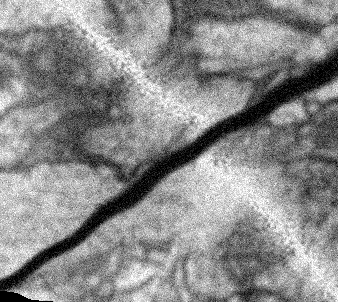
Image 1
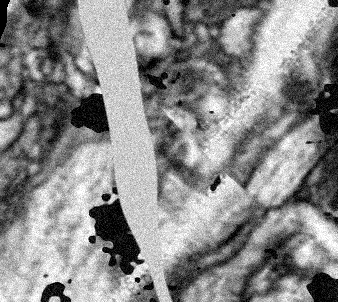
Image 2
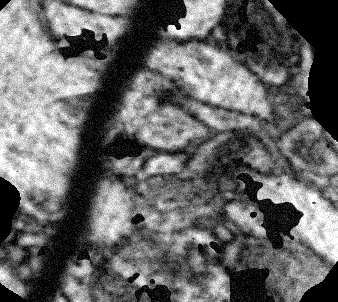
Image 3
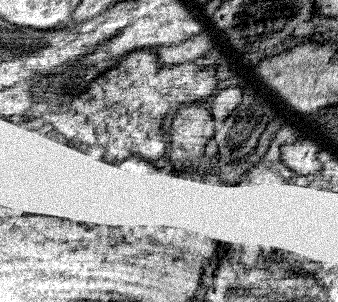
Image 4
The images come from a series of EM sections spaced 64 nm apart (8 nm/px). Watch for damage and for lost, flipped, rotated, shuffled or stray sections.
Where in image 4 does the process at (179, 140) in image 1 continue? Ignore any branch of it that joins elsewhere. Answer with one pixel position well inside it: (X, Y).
(191, 128)

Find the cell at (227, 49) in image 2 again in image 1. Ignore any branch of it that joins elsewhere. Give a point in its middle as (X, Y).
(288, 112)

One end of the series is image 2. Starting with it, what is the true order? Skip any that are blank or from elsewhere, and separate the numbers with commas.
2, 4, 3, 1

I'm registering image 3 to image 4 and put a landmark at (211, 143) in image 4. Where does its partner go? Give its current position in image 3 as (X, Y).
(131, 179)

